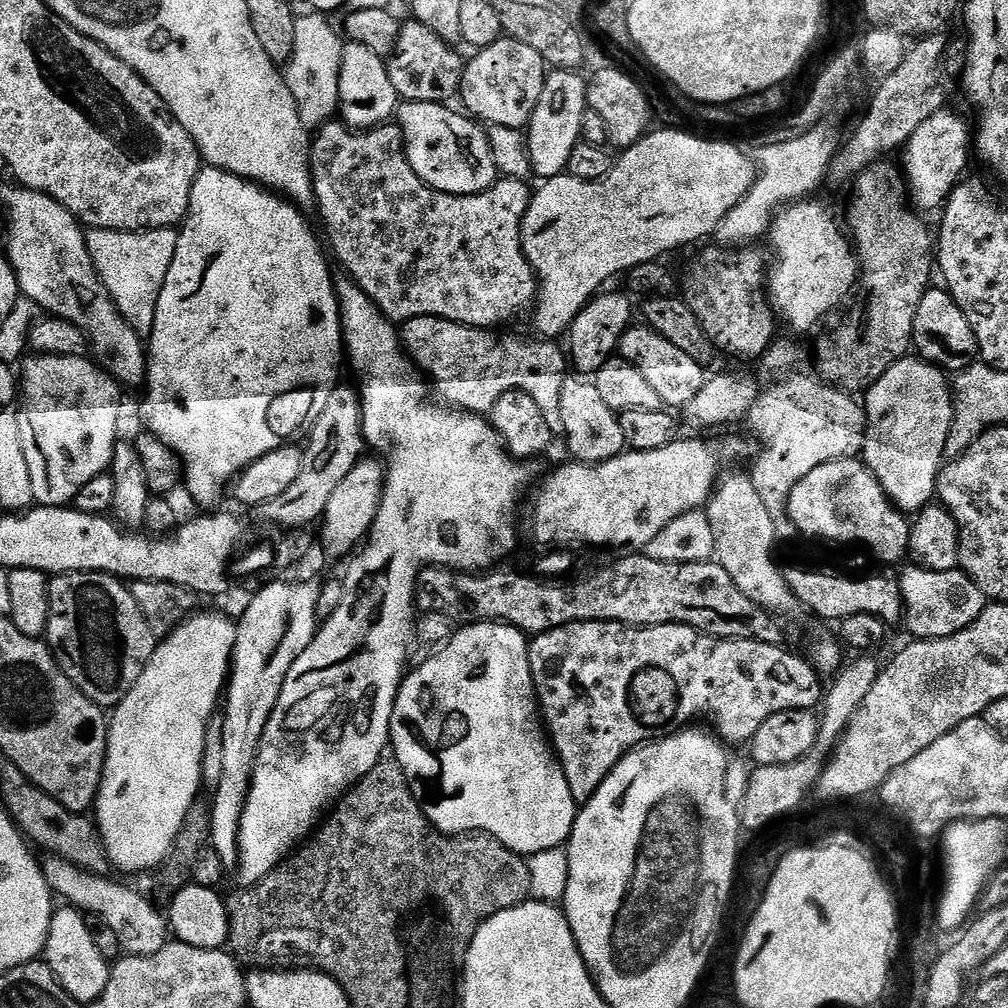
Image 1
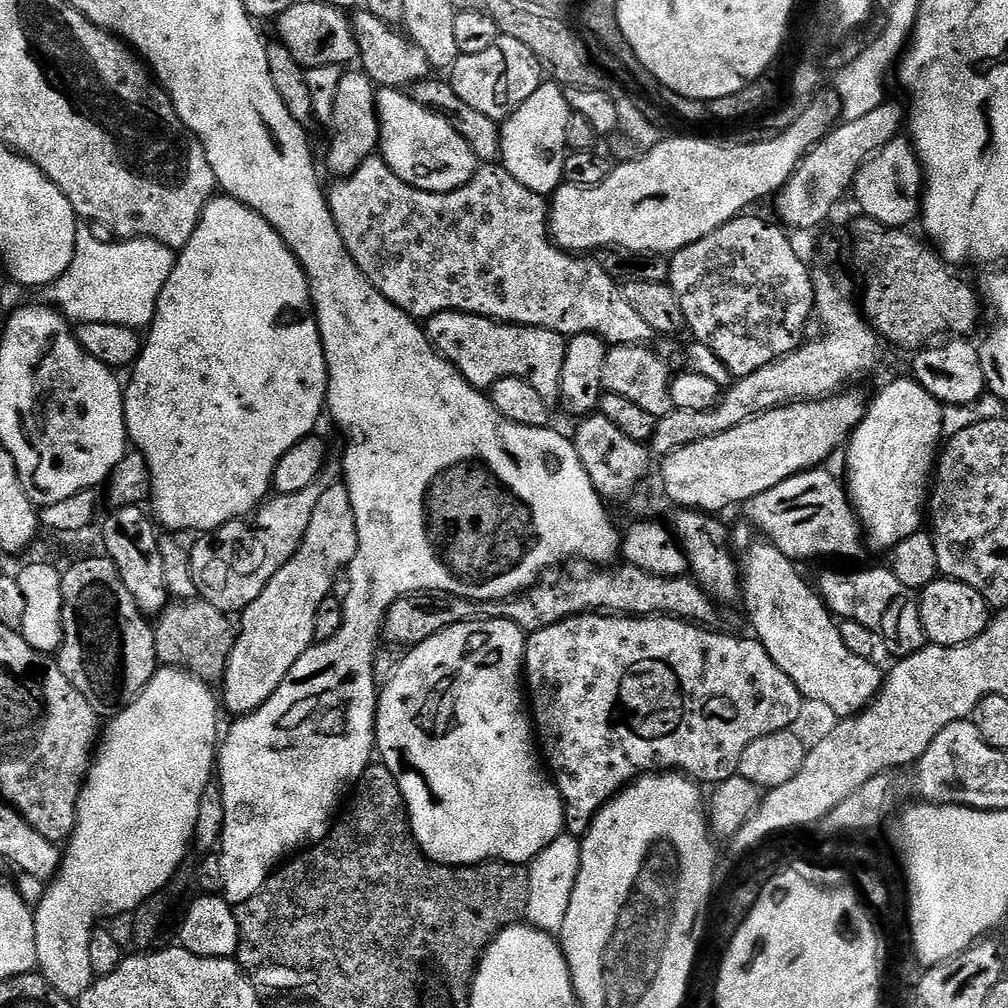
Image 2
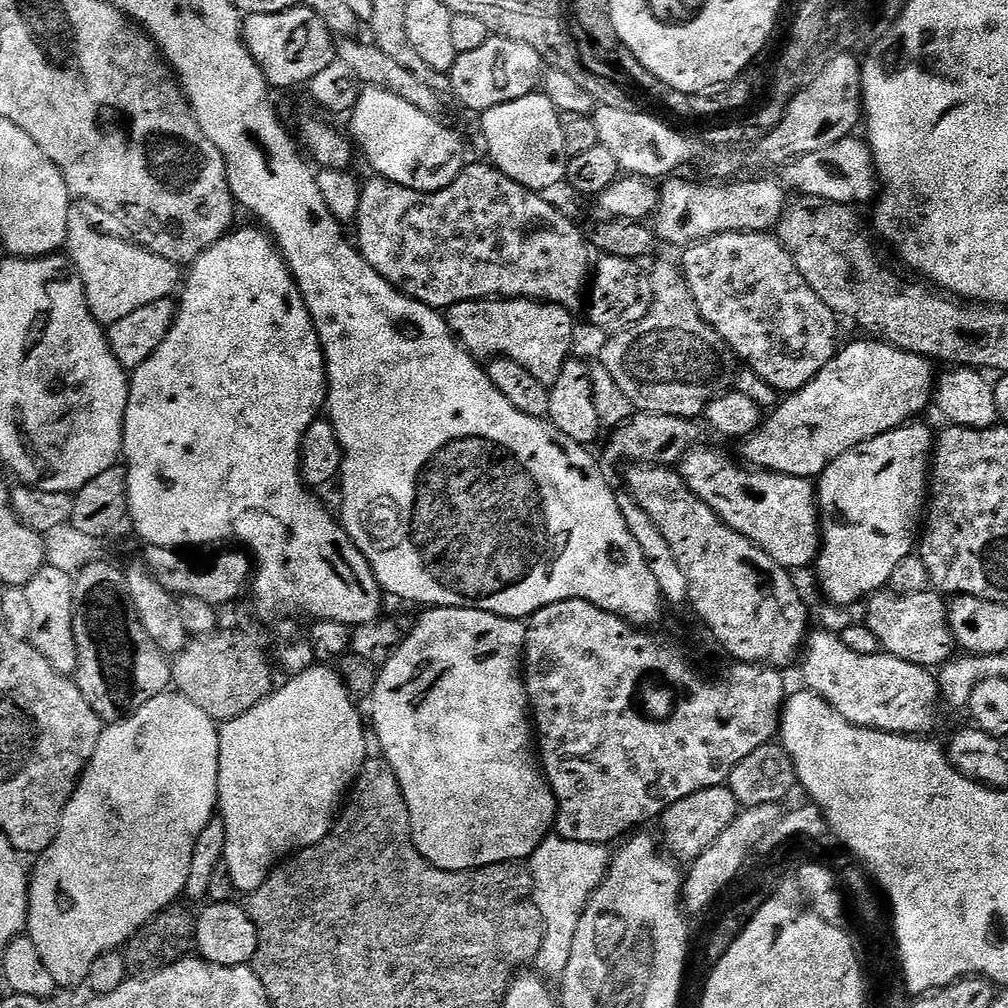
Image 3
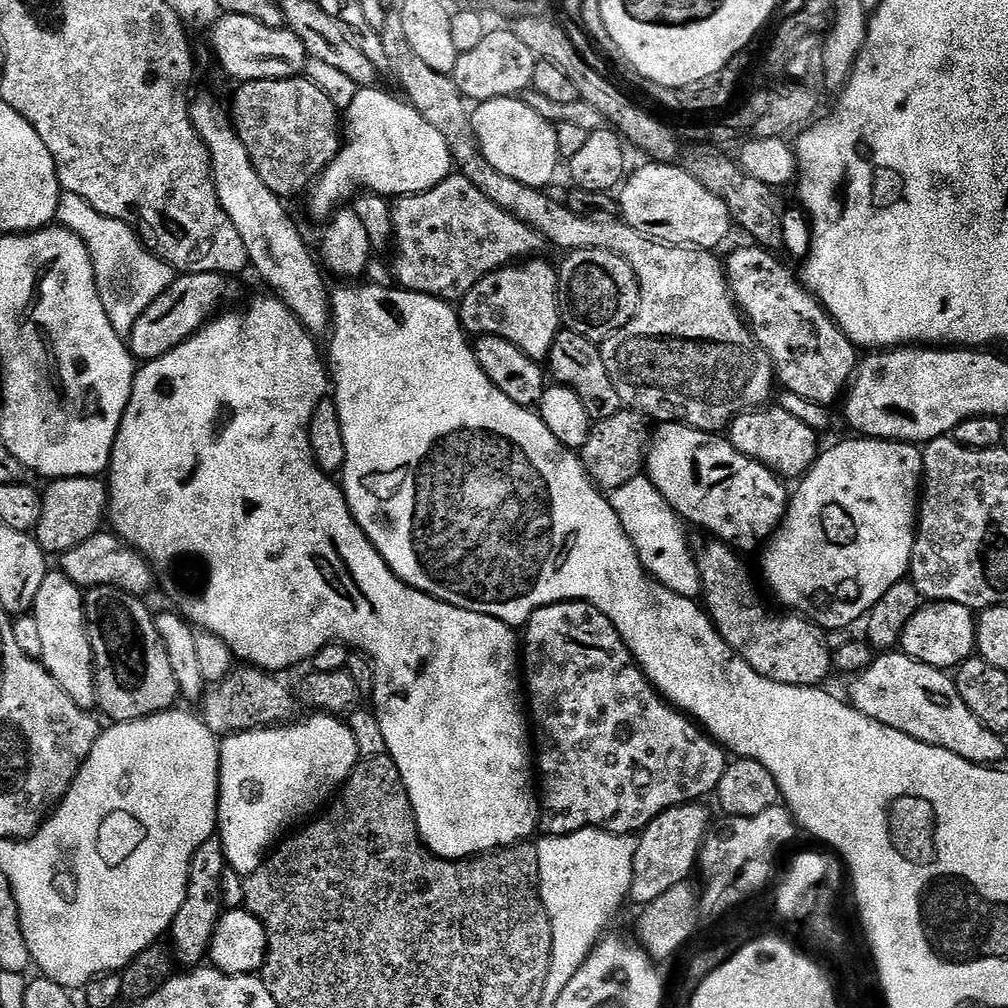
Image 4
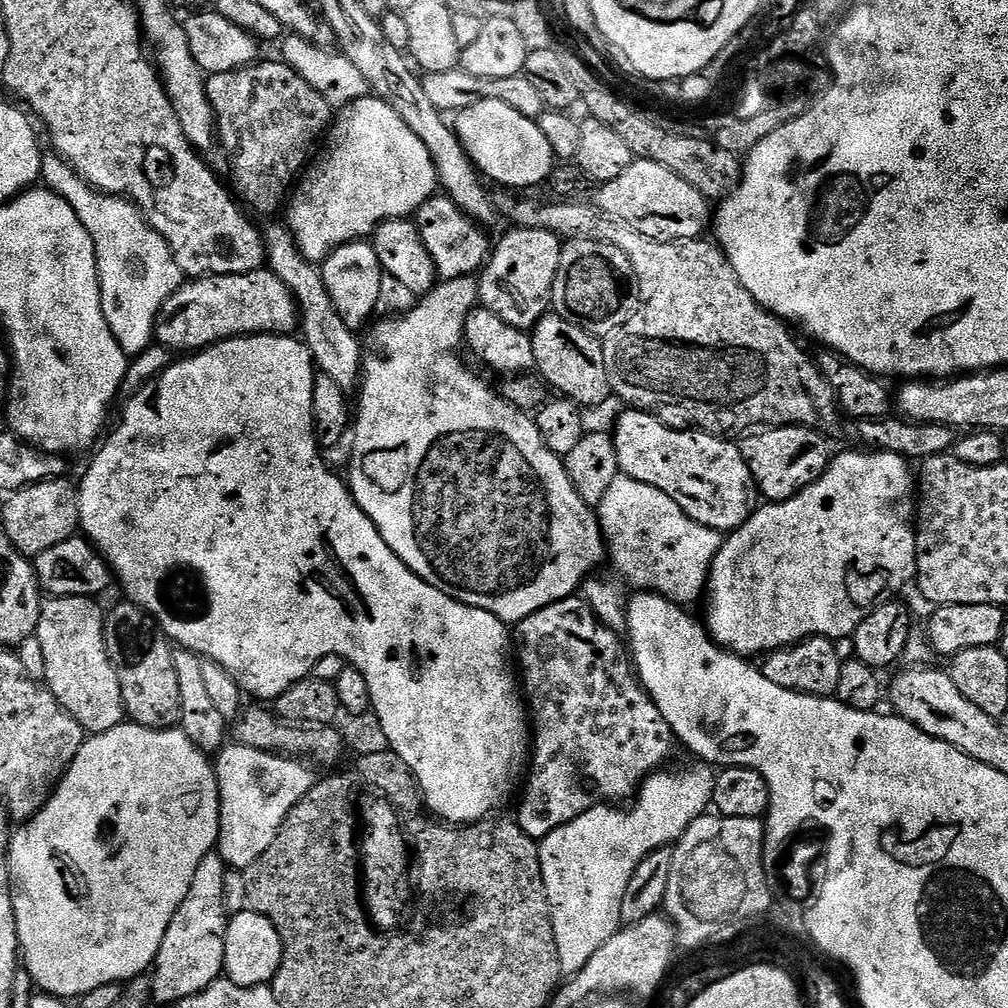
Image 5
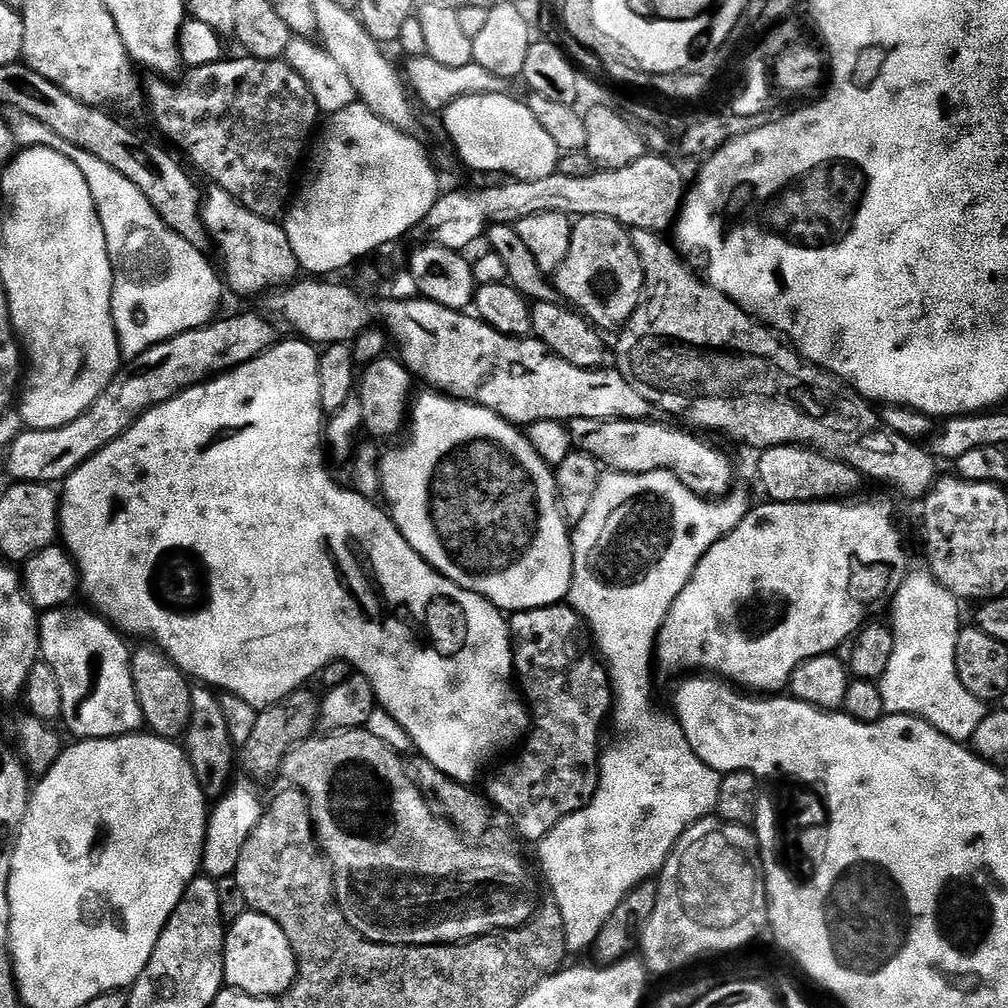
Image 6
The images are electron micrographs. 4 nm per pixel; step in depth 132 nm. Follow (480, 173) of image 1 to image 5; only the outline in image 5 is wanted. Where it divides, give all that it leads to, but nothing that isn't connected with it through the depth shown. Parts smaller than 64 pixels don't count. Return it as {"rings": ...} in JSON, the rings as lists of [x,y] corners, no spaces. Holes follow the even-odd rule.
{"rings":[[[371,94],[335,113],[323,144],[319,149],[320,157],[307,165],[286,205],[286,226],[307,260],[322,262],[338,246],[371,237],[383,220],[411,217],[437,191],[436,167],[422,138],[398,118],[386,101]]]}

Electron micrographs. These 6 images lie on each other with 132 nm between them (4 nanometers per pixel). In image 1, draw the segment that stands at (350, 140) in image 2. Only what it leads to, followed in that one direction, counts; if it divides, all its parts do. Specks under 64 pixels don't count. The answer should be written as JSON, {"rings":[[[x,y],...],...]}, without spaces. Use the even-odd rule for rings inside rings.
{"rings":[[[345,43],[342,54],[342,66],[338,74],[338,94],[340,106],[339,119],[349,128],[363,130],[377,128],[380,124],[389,123],[397,115],[400,96],[394,90],[394,82],[390,82],[390,74],[385,57],[379,56],[370,46]]]}

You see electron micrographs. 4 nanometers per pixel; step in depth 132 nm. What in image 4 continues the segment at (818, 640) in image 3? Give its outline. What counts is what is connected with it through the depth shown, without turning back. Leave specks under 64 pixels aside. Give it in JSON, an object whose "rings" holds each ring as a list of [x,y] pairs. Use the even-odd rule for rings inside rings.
{"rings":[[[888,650],[877,655],[872,665],[851,677],[847,699],[852,707],[862,714],[918,738],[930,746],[950,750],[958,758],[966,758],[972,764],[996,766],[1004,756],[1005,737],[990,730],[974,718],[970,706],[962,702],[955,679],[947,671],[920,664],[914,658],[905,656],[903,651]]]}

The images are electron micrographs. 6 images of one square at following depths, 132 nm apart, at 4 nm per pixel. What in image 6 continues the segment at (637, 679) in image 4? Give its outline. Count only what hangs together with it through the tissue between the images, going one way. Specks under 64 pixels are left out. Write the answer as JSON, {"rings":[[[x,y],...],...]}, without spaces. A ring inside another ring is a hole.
{"rings":[[[564,602],[514,612],[508,620],[514,676],[528,706],[530,731],[523,741],[524,749],[489,778],[486,796],[499,815],[501,812],[508,816],[517,834],[532,842],[539,842],[562,818],[582,810],[594,798],[600,777],[600,727],[606,724],[612,711],[612,682],[597,653],[590,648],[588,652],[580,628],[582,632],[579,614]]]}

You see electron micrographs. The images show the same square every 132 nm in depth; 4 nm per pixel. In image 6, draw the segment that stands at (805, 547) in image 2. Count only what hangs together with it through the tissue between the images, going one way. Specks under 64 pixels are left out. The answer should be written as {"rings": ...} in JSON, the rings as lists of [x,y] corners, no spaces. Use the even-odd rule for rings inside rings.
{"rings":[[[574,420],[568,424],[568,438],[577,452],[590,454],[605,469],[613,472],[673,472],[694,494],[719,498],[733,487],[732,464],[724,452],[699,440],[691,431],[667,428],[647,420]]]}

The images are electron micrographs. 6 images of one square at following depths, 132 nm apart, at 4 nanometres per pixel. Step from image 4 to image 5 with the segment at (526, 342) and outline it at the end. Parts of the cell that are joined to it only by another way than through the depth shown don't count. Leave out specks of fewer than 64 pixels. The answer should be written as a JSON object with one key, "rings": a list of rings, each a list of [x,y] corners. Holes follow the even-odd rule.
{"rings":[[[509,227],[509,232],[495,241],[490,259],[478,276],[480,286],[479,303],[499,317],[506,318],[512,326],[525,330],[536,327],[536,323],[549,315],[548,308],[554,304],[556,275],[564,244],[561,237],[541,228]]]}

